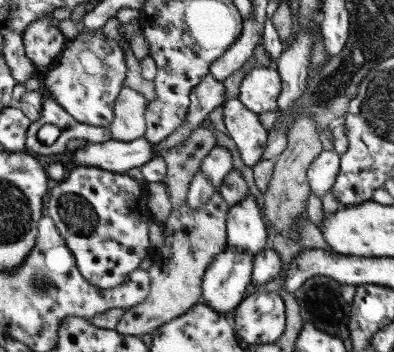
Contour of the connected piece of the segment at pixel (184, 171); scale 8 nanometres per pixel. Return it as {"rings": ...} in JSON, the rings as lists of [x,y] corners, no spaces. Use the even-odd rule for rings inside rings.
{"rings":[[[200,127],[192,130],[186,140],[162,154],[167,165],[164,184],[172,201],[172,209],[187,199],[194,174],[215,144],[216,136],[212,129]]]}

